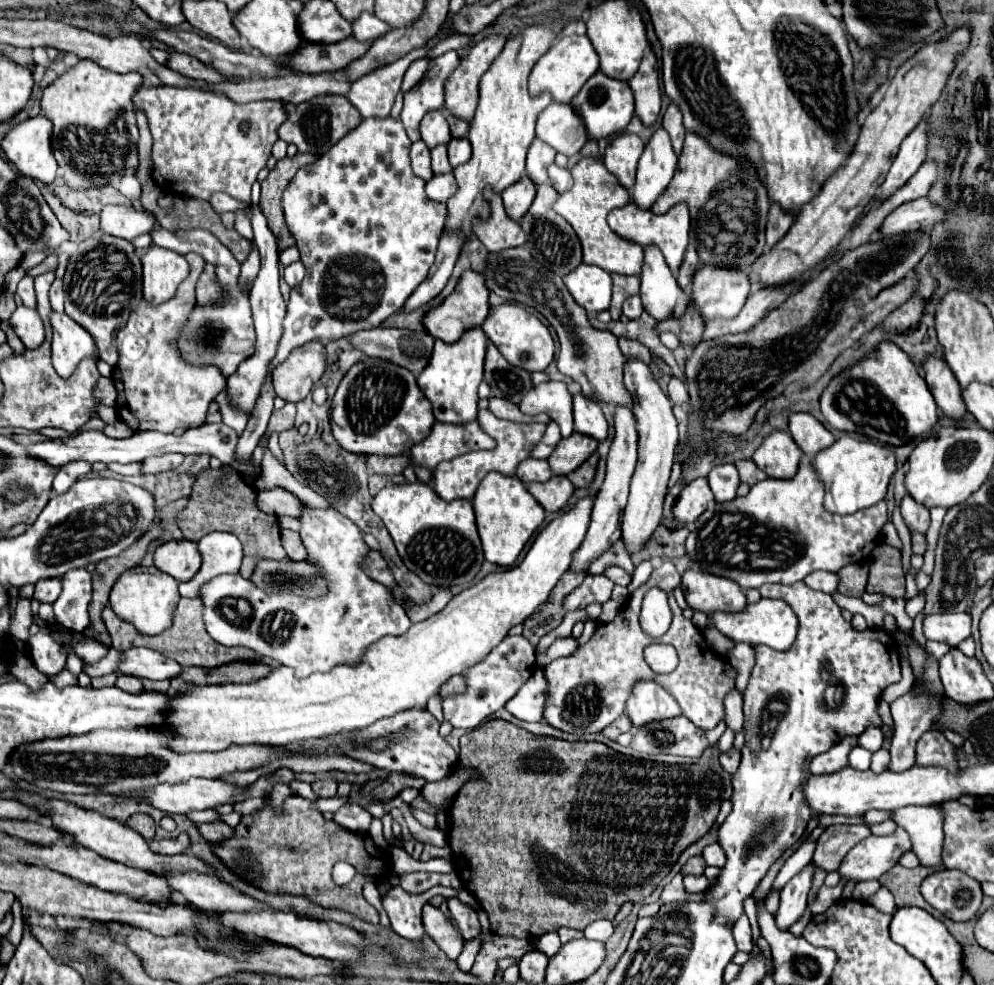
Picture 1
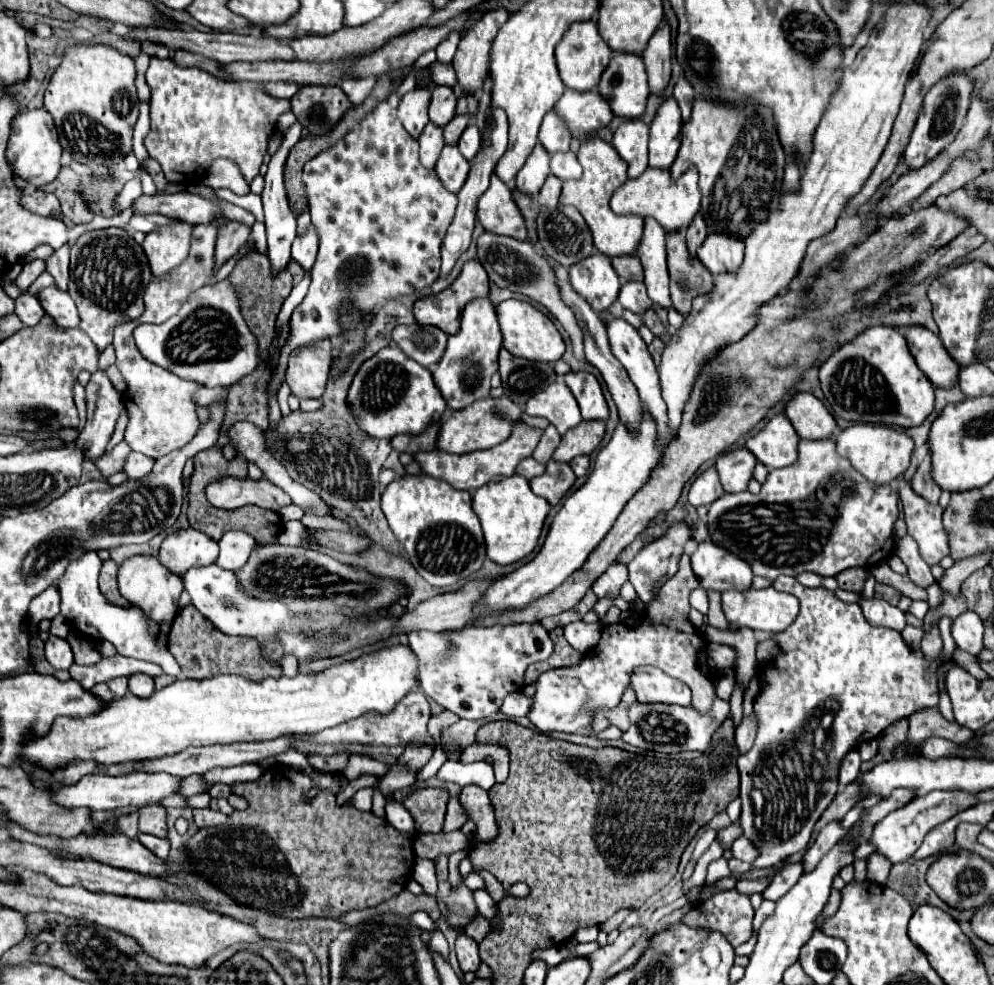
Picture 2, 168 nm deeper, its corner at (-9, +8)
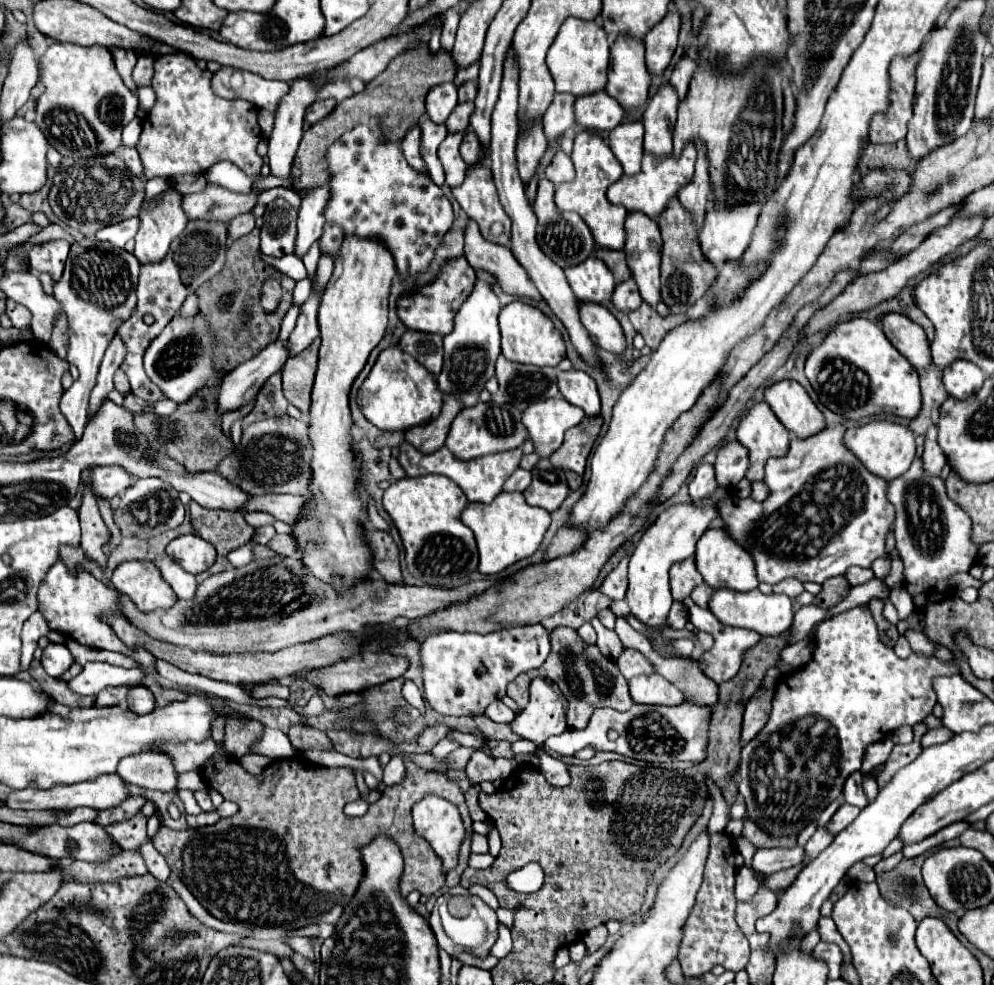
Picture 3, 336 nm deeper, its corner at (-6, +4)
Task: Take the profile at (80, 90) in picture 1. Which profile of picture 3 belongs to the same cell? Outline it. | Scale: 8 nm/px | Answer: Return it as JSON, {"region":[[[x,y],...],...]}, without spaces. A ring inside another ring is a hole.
{"region":[[[54,43],[42,57],[42,83],[44,93],[38,97],[36,105],[36,125],[44,131],[46,139],[62,157],[102,157],[116,153],[122,145],[122,129],[136,117],[138,97],[132,93],[116,71],[112,51],[102,45],[80,47],[72,43]]]}

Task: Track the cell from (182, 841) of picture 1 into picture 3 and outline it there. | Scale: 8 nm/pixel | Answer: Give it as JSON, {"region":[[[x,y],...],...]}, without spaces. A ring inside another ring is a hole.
{"region":[[[146,841],[146,843],[140,845],[140,855],[144,857],[148,871],[150,871],[158,881],[166,881],[166,879],[168,879],[170,867],[168,867],[168,863],[162,859],[162,853],[158,853],[150,841]]]}

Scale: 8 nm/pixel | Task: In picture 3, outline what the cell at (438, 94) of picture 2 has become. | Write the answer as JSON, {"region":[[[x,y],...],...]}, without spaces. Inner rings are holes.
{"region":[[[442,83],[436,85],[428,97],[426,97],[426,113],[434,123],[446,123],[448,115],[456,107],[456,85],[454,83]]]}

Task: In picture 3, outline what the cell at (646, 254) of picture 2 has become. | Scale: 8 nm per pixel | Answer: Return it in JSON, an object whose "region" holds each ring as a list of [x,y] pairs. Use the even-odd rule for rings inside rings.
{"region":[[[630,215],[626,217],[626,261],[632,271],[634,281],[640,287],[642,299],[656,307],[660,303],[660,249],[662,249],[662,239],[660,239],[660,227],[658,221],[646,219],[646,215]]]}

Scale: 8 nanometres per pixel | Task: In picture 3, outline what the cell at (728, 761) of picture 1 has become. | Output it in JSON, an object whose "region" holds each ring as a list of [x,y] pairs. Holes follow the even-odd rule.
{"region":[[[772,689],[766,693],[756,693],[748,703],[744,711],[744,721],[742,721],[742,743],[746,745],[752,741],[760,729],[766,725],[766,715],[770,713],[770,703],[772,703]]]}

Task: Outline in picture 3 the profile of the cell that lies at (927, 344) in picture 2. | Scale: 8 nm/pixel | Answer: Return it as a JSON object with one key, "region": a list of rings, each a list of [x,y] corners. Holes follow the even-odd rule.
{"region":[[[888,313],[882,317],[880,323],[890,343],[910,361],[916,371],[928,369],[932,365],[930,343],[918,323],[910,321],[902,313]]]}

